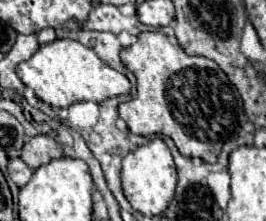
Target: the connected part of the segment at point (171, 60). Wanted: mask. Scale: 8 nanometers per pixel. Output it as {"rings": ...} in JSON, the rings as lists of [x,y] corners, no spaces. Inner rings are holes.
{"rings":[[[142,32],[138,40],[122,50],[122,62],[136,76],[136,98],[120,104],[120,118],[128,124],[128,130],[138,136],[170,136],[182,156],[196,156],[208,164],[214,164],[222,146],[234,140],[240,130],[240,120],[246,120],[240,94],[220,66],[204,56],[188,56],[178,44],[172,46],[162,32]]]}

